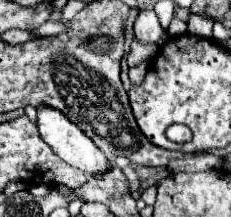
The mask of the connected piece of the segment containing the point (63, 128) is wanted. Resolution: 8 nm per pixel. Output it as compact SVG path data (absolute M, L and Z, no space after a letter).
M40 106L38 130L42 140L70 166L92 176L108 172L110 162L104 152L62 112L48 106Z

